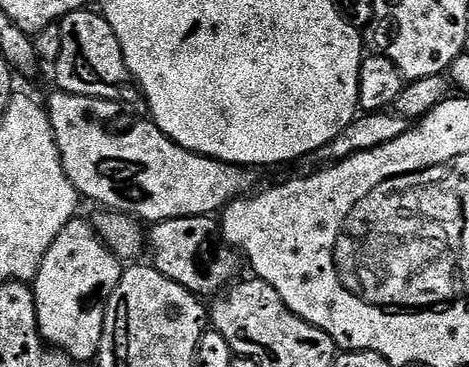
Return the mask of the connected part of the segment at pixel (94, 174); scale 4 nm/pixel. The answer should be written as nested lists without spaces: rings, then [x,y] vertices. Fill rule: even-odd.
[[[55,91],[46,100],[48,118],[56,136],[56,146],[60,152],[60,162],[74,183],[77,194],[105,210],[126,213],[141,223],[169,221],[179,217],[206,217],[224,210],[231,201],[247,197],[257,188],[256,177],[251,168],[243,165],[227,165],[200,153],[192,153],[174,143],[151,120],[145,119],[121,133],[107,129],[102,122],[116,113],[117,106],[98,101],[94,97],[83,97],[77,93]]]

